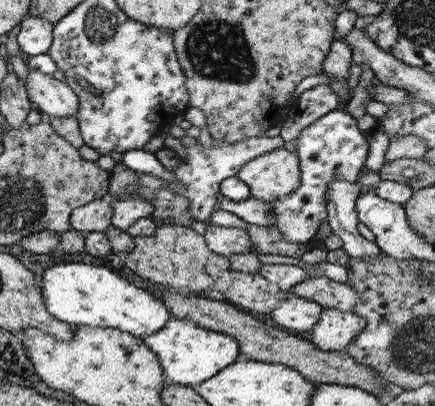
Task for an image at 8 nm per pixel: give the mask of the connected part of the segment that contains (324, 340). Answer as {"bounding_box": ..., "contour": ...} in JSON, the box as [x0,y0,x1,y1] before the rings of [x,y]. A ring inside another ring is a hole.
{"bounding_box":[311,307,366,351],"contour":[[[323,307],[317,324],[311,329],[311,342],[319,349],[343,351],[350,340],[365,328],[366,320],[351,310],[341,312]]]}

